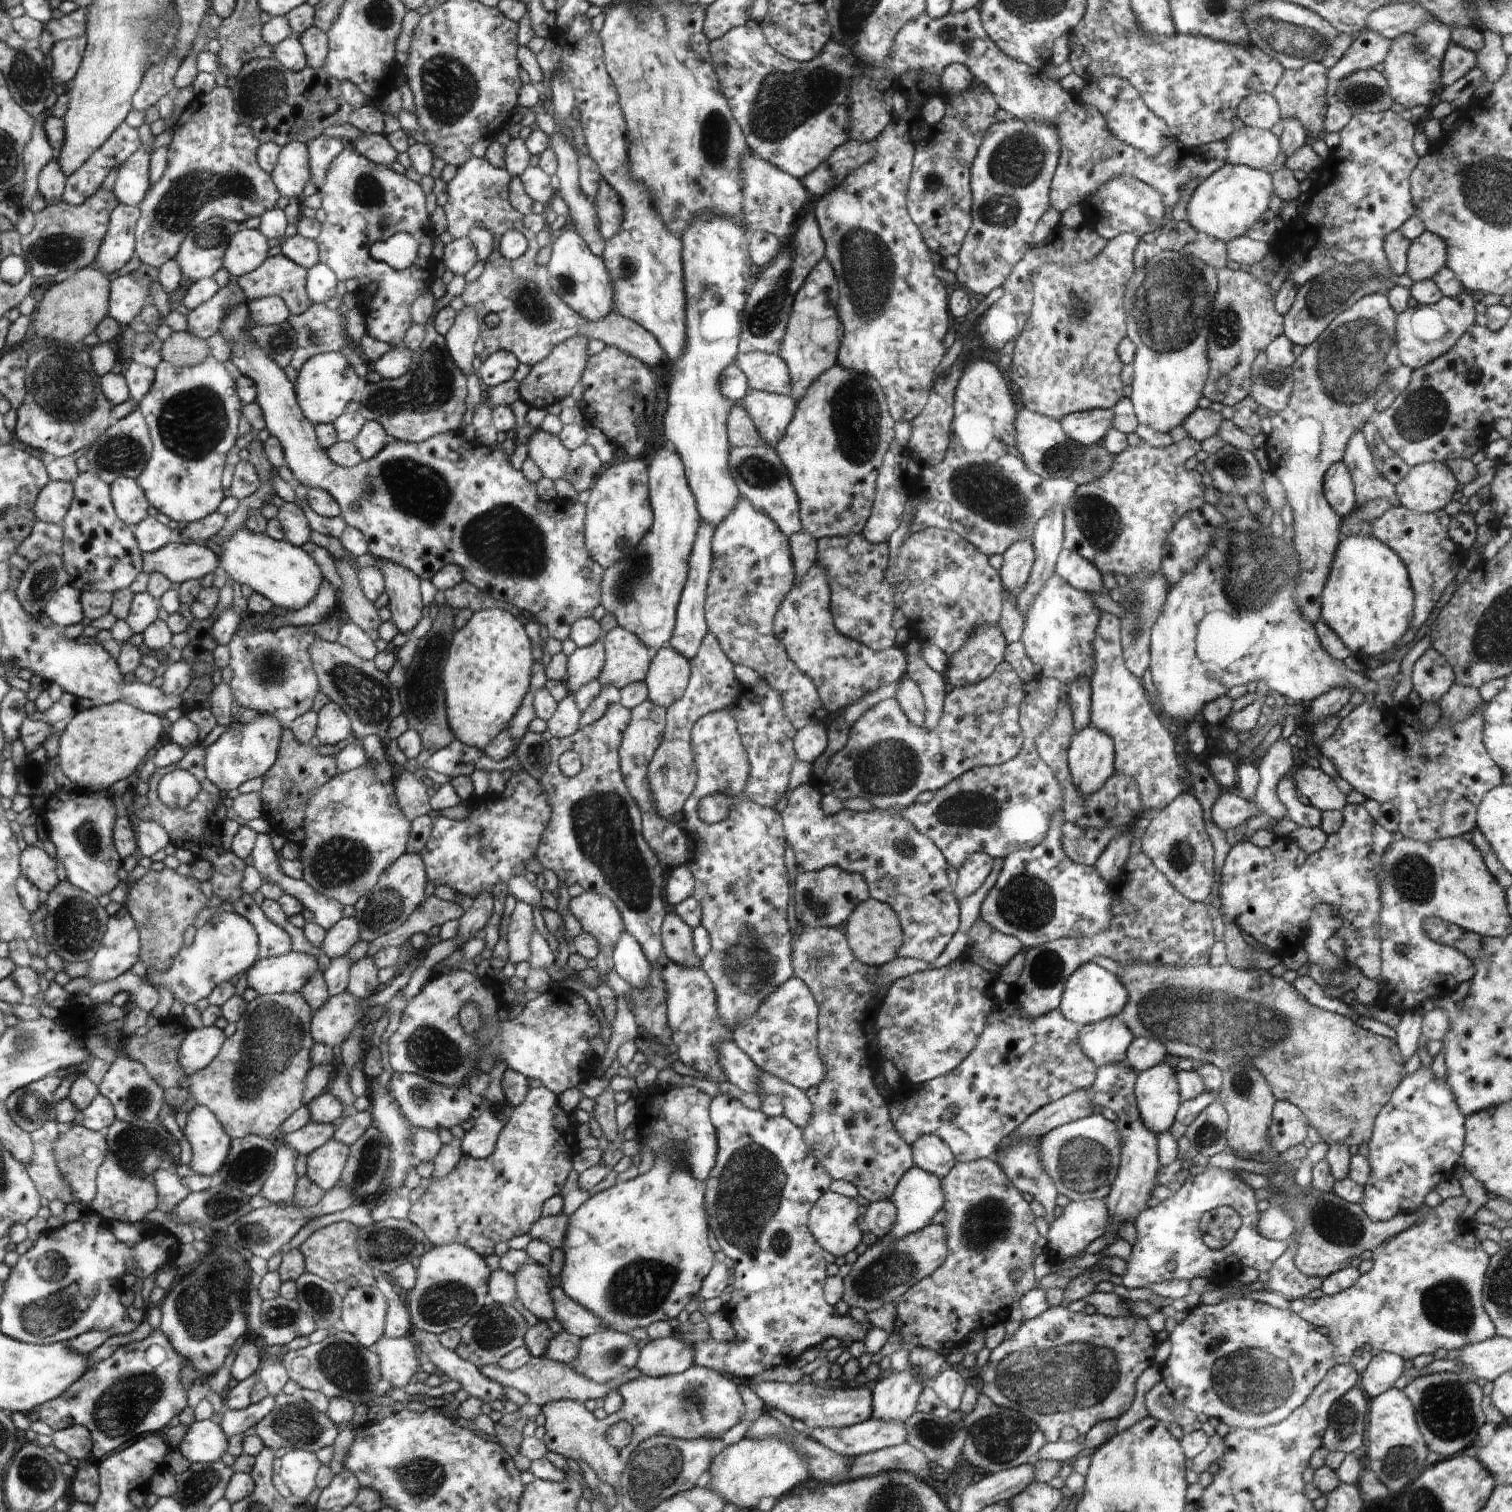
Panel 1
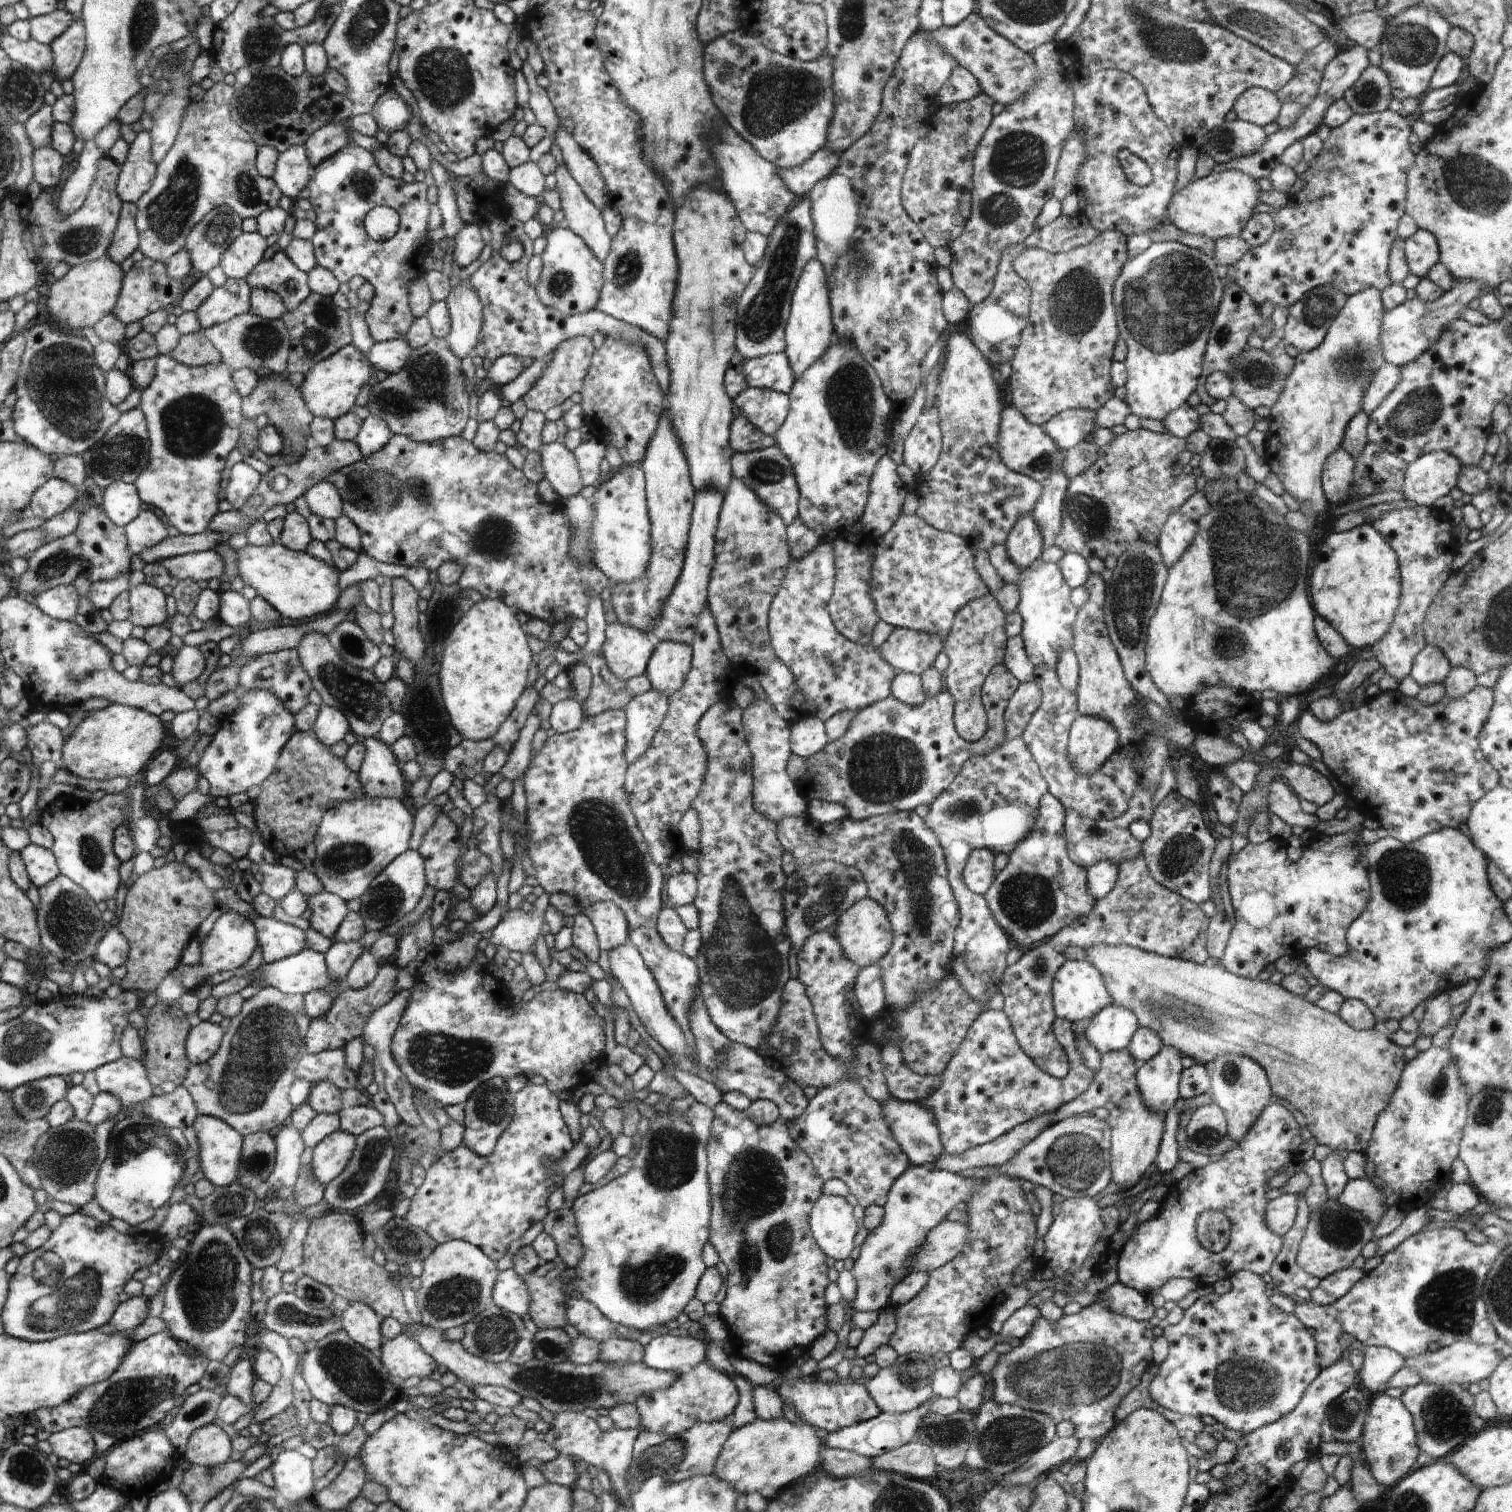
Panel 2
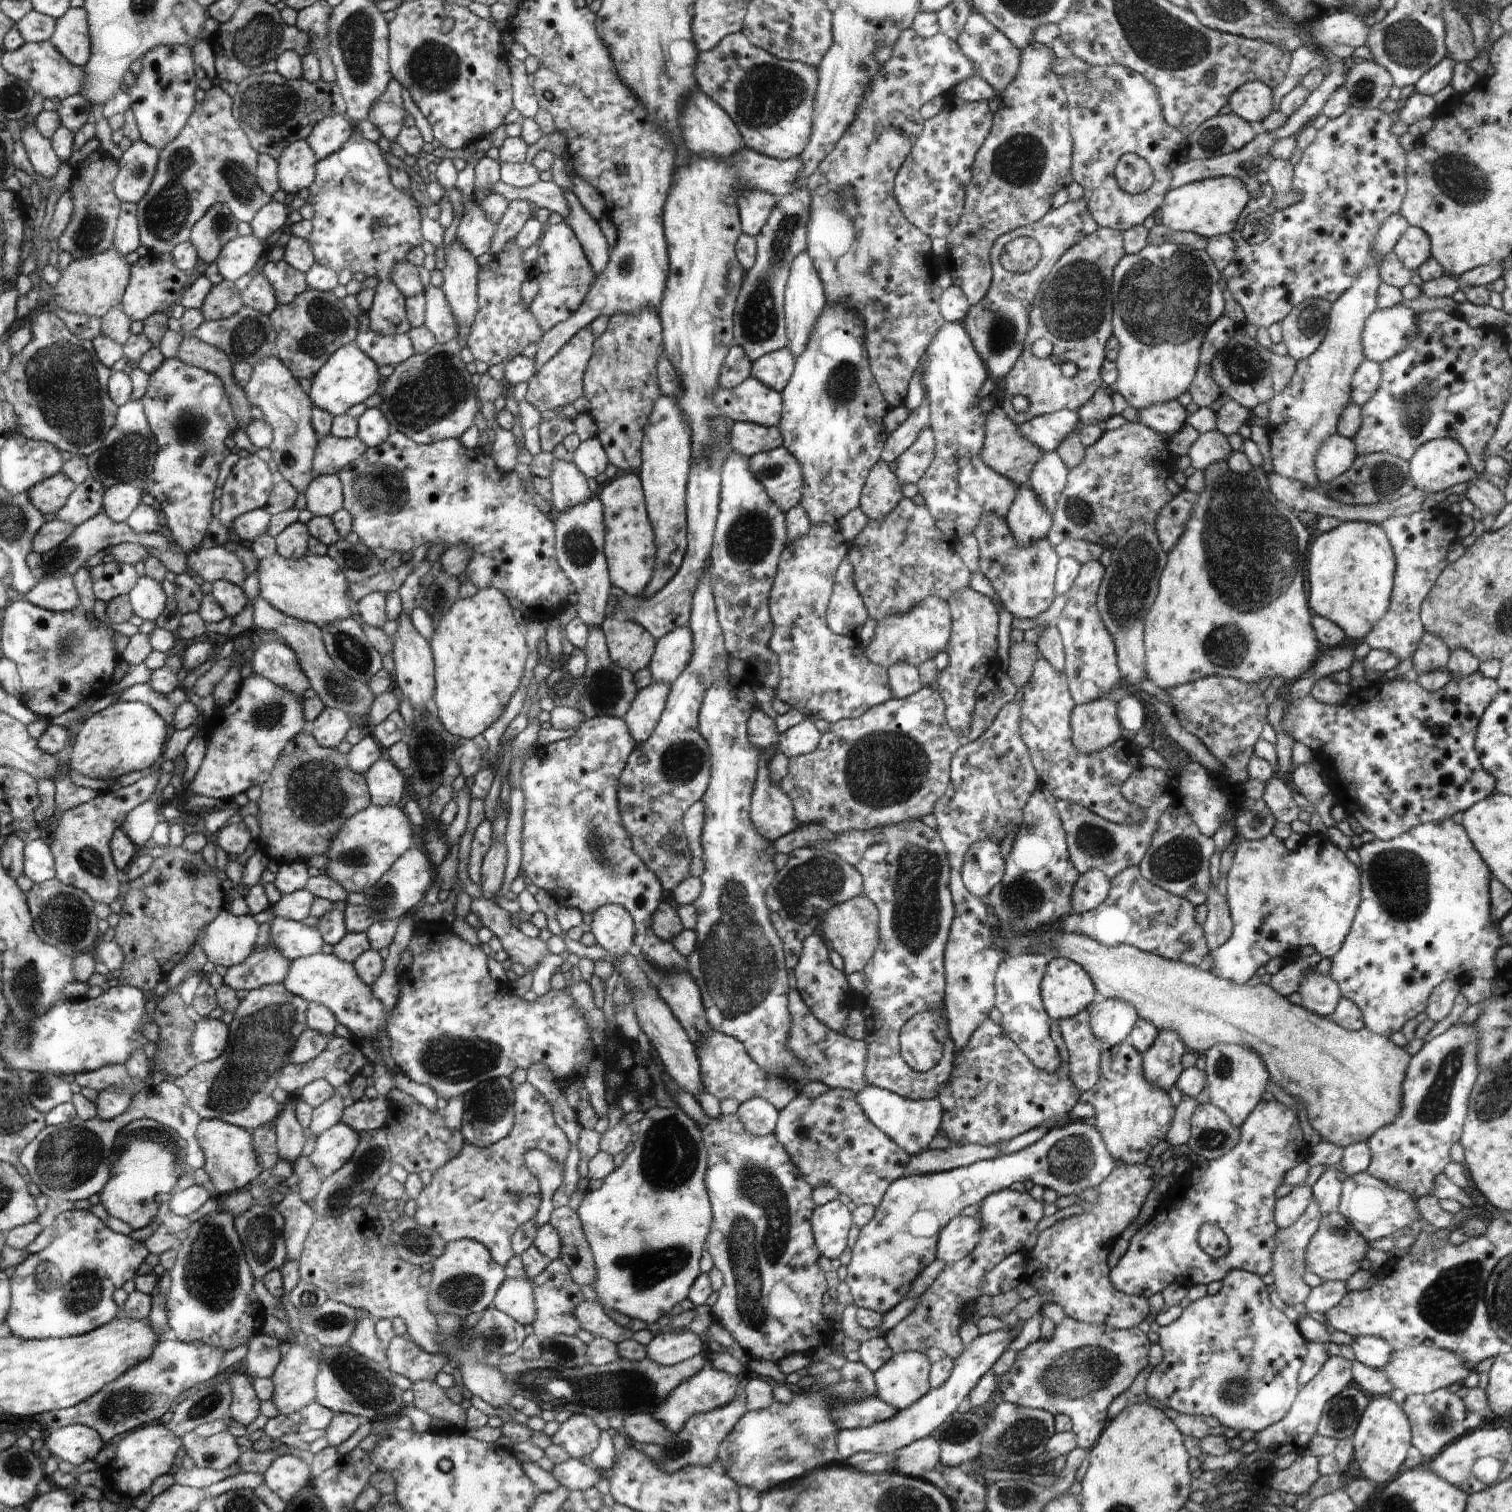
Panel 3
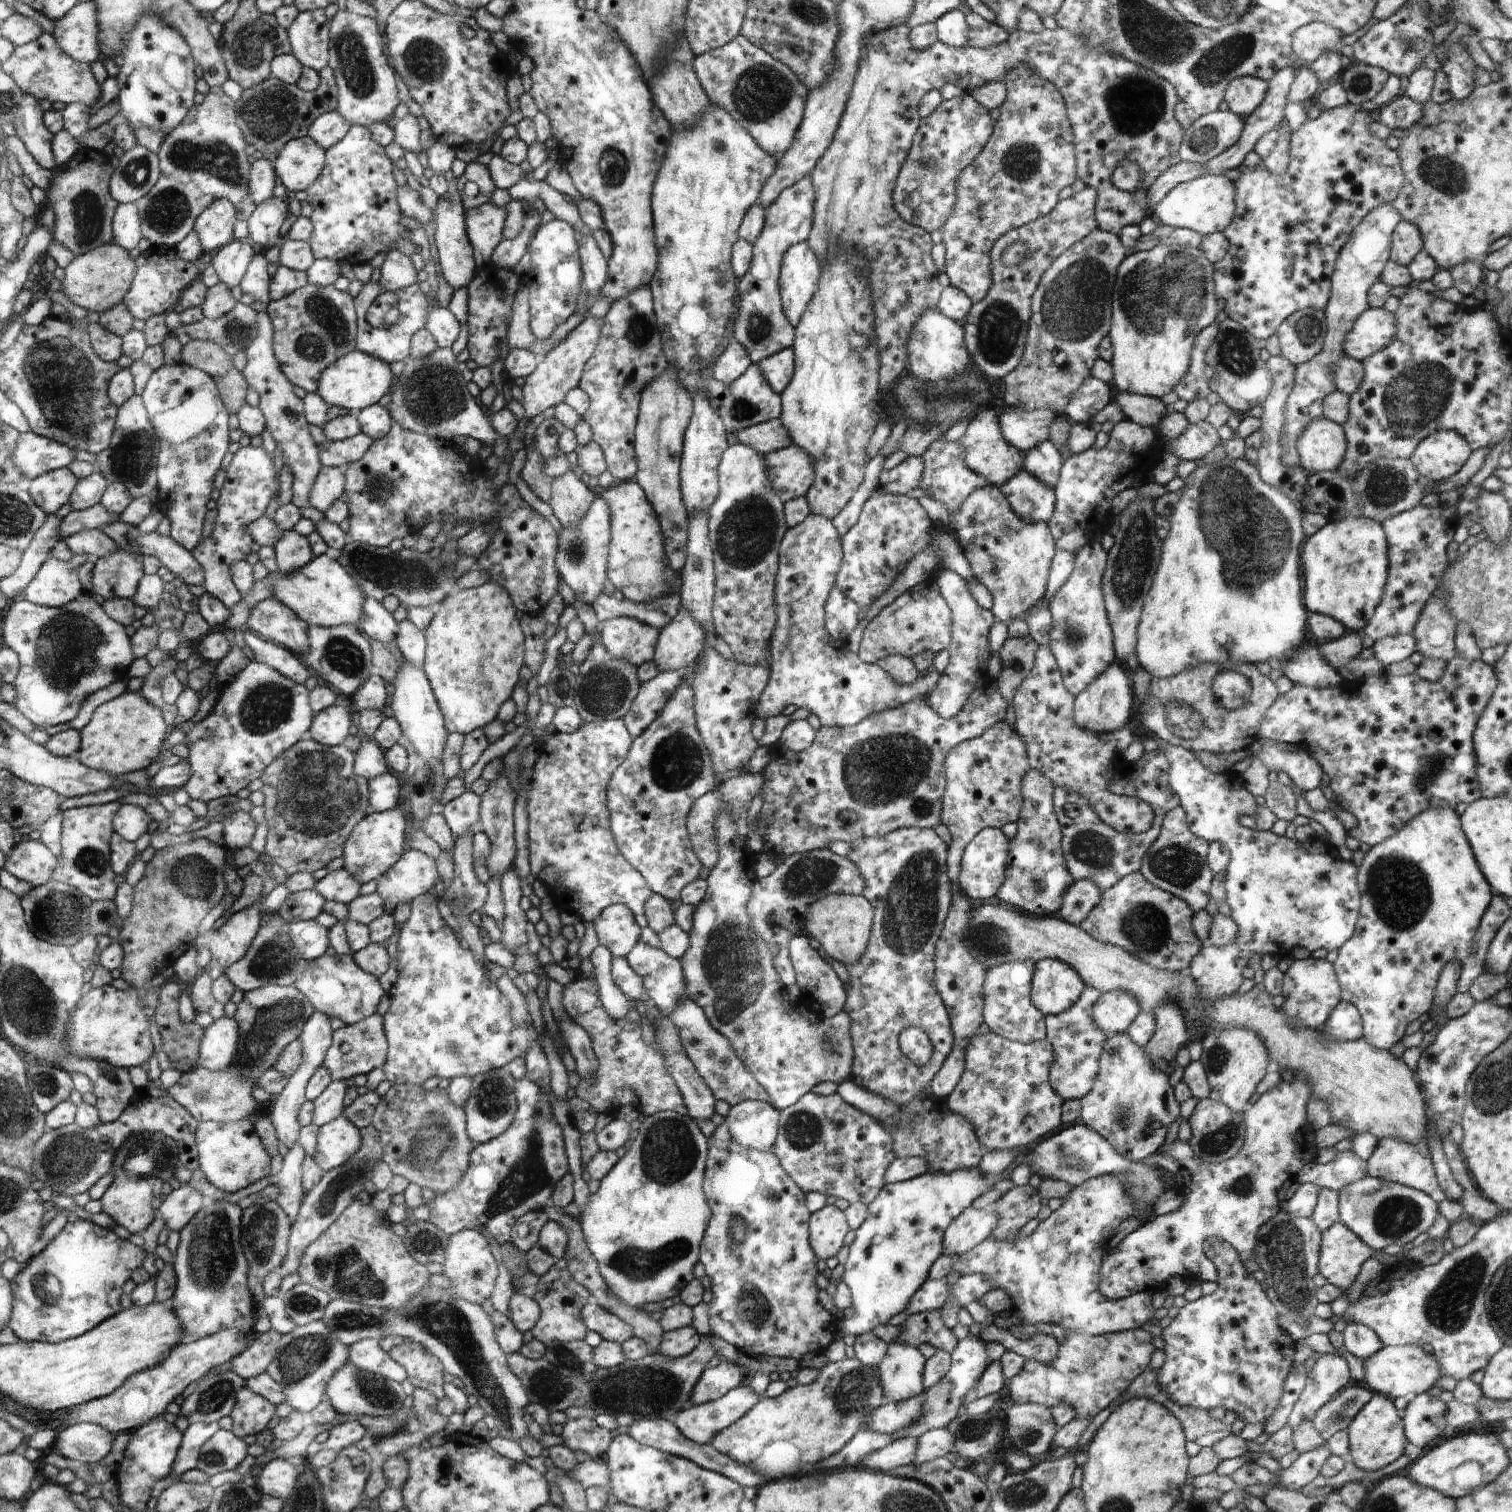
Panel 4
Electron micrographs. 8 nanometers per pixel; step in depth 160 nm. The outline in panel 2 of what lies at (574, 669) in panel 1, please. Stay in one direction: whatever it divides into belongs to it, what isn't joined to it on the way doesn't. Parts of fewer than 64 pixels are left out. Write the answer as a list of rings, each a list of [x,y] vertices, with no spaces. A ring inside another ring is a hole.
[[[591,593],[591,600],[588,602],[587,616],[584,616],[587,626],[587,642],[584,644],[584,652],[602,653],[603,645],[606,643],[607,624],[603,608],[603,601],[600,596]]]

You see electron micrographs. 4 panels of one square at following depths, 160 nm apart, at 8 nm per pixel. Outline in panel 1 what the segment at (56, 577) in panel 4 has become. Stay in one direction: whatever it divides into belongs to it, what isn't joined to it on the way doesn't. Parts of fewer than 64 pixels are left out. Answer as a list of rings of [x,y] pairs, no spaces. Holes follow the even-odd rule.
[[[62,586],[48,600],[45,613],[53,624],[60,627],[68,627],[78,624],[84,618],[82,606],[82,594],[72,586]]]

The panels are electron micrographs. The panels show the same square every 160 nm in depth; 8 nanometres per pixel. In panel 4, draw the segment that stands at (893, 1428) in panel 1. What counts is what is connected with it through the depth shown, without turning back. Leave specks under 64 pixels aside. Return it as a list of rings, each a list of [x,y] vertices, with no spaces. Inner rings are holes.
[[[971,1335],[960,1340],[959,1347],[951,1353],[950,1371],[944,1376],[943,1380],[940,1380],[938,1384],[926,1391],[924,1410],[922,1416],[920,1416],[920,1420],[916,1424],[910,1424],[910,1426],[902,1428],[896,1434],[891,1434],[894,1441],[900,1438],[909,1438],[910,1436],[918,1439],[921,1435],[924,1435],[924,1432],[928,1432],[928,1430],[948,1427],[952,1423],[952,1420],[957,1418],[964,1396],[967,1396],[970,1388],[978,1386],[980,1376],[993,1362],[990,1360],[990,1356],[988,1356],[986,1345],[987,1342],[984,1342],[980,1337],[973,1337]]]

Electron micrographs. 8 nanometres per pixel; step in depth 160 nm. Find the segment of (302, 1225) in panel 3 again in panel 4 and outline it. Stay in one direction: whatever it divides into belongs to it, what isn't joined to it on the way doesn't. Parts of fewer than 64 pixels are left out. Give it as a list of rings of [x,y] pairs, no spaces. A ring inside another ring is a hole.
[[[296,1142],[294,1146],[288,1148],[288,1152],[283,1158],[282,1168],[276,1176],[269,1175],[260,1179],[236,1193],[229,1194],[224,1200],[239,1204],[247,1196],[257,1194],[267,1186],[275,1185],[280,1190],[278,1198],[276,1198],[277,1204],[294,1222],[305,1196],[305,1191],[301,1186],[301,1165],[305,1156],[302,1146]]]

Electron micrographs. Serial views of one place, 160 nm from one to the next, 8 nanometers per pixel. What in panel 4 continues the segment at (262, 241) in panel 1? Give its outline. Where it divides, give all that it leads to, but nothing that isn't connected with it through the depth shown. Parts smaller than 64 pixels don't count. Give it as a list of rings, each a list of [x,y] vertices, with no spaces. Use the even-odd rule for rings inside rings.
[[[235,239],[216,252],[211,265],[221,283],[232,289],[240,284],[254,256],[255,252],[250,244]]]

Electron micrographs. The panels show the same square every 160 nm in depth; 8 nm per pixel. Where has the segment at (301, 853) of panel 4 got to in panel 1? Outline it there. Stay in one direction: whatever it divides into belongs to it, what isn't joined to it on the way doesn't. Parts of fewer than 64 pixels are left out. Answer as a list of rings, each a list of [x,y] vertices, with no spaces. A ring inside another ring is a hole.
[[[288,728],[282,732],[278,758],[267,774],[263,776],[262,817],[272,825],[270,832],[289,835],[293,830],[302,829],[307,822],[308,800],[312,792],[323,787],[328,780],[339,775],[339,766],[335,757],[318,754],[314,742],[302,744]]]

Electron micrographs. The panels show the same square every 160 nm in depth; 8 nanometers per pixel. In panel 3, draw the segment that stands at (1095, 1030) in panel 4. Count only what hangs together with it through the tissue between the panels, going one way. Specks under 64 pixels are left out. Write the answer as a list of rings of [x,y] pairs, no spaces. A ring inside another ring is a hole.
[[[1089,1009],[1080,1010],[1071,1018],[1062,1018],[1058,1028],[1069,1054],[1068,1076],[1076,1089],[1084,1093],[1101,1078],[1100,1056],[1106,1045],[1092,1033]]]

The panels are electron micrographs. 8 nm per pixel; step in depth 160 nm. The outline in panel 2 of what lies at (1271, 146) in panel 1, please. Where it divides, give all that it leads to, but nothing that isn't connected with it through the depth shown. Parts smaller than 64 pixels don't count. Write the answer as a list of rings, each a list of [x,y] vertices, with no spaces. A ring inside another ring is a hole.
[[[1239,119],[1224,120],[1218,128],[1212,128],[1204,136],[1203,144],[1198,149],[1216,163],[1226,164],[1234,158],[1258,152],[1266,140],[1266,132],[1256,124]]]

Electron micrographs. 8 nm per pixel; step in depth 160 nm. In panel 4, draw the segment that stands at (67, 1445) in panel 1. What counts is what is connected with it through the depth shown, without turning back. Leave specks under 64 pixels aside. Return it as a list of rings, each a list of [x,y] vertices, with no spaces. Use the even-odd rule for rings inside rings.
[[[76,1424],[57,1434],[52,1450],[63,1457],[92,1466],[110,1452],[114,1434],[98,1424]]]

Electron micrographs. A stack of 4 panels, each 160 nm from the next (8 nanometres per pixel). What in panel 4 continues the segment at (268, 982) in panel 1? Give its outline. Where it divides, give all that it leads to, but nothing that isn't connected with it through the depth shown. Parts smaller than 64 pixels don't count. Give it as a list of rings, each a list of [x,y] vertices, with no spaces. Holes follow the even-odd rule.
[[[323,955],[308,963],[304,974],[296,980],[294,987],[314,1006],[315,1011],[326,1016],[336,1016],[345,1025],[356,1024],[360,1020],[377,1013],[378,1004],[385,991],[379,984],[378,977],[364,972],[355,963],[352,955]]]

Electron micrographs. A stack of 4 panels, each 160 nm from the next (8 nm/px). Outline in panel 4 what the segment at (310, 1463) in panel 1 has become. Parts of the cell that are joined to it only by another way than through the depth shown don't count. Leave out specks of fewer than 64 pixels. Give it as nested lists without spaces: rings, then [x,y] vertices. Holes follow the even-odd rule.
[[[272,1459],[259,1471],[258,1490],[261,1495],[268,1495],[286,1500],[295,1491],[299,1472],[294,1464],[283,1459]]]

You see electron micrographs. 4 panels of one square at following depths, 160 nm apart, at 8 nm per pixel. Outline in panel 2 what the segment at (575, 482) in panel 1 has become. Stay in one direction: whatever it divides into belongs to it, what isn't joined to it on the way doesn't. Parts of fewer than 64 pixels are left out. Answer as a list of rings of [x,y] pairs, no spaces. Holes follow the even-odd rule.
[[[586,436],[585,440],[573,451],[579,470],[582,474],[584,486],[599,485],[604,478],[599,470],[601,462],[605,458],[606,446],[591,436]]]

